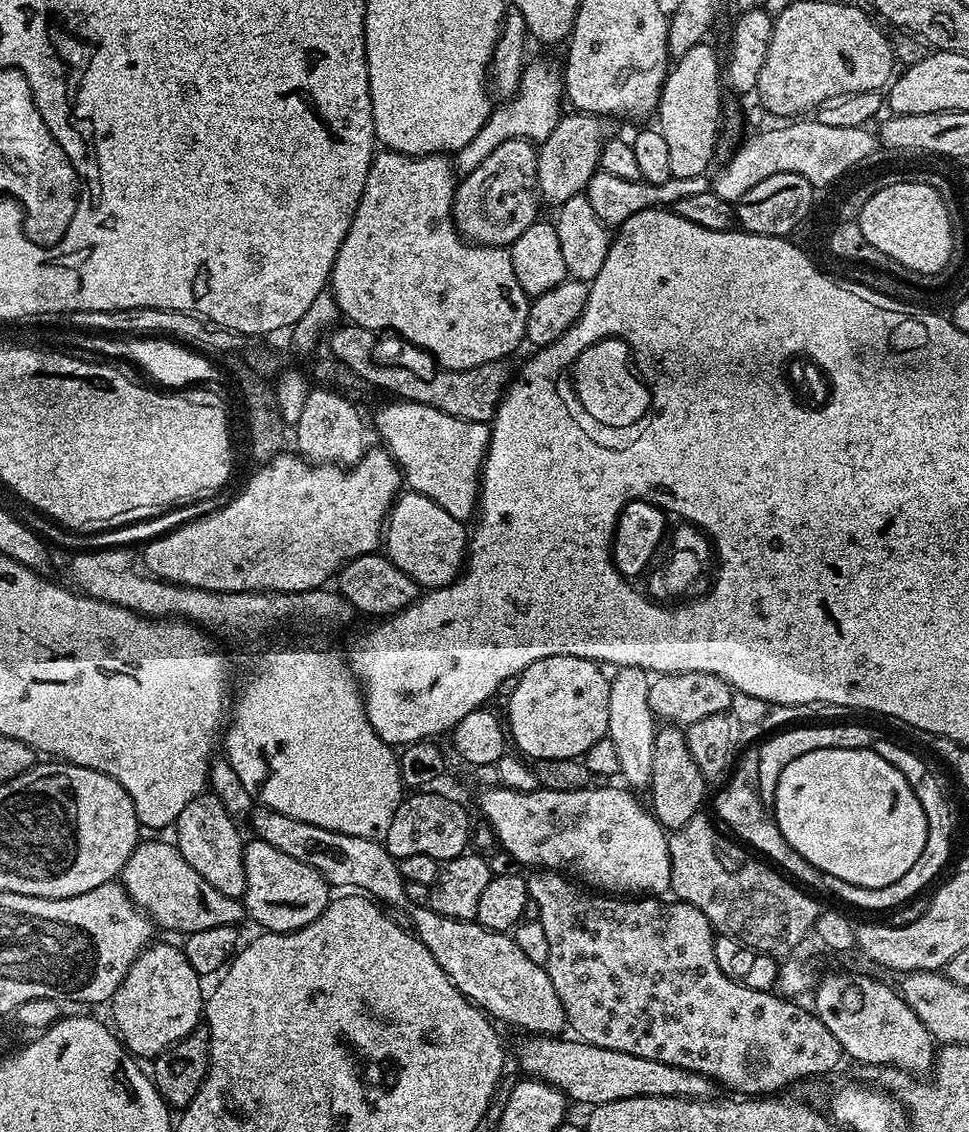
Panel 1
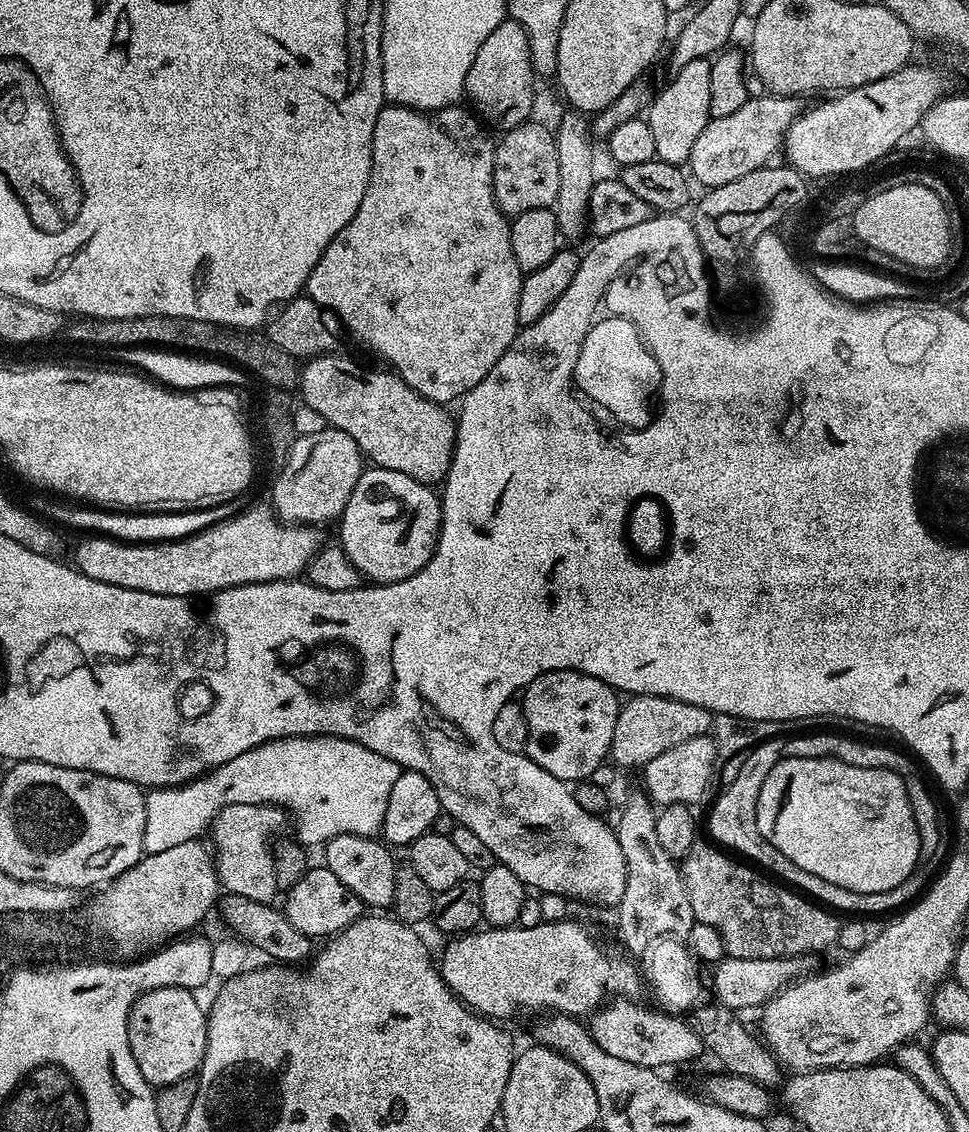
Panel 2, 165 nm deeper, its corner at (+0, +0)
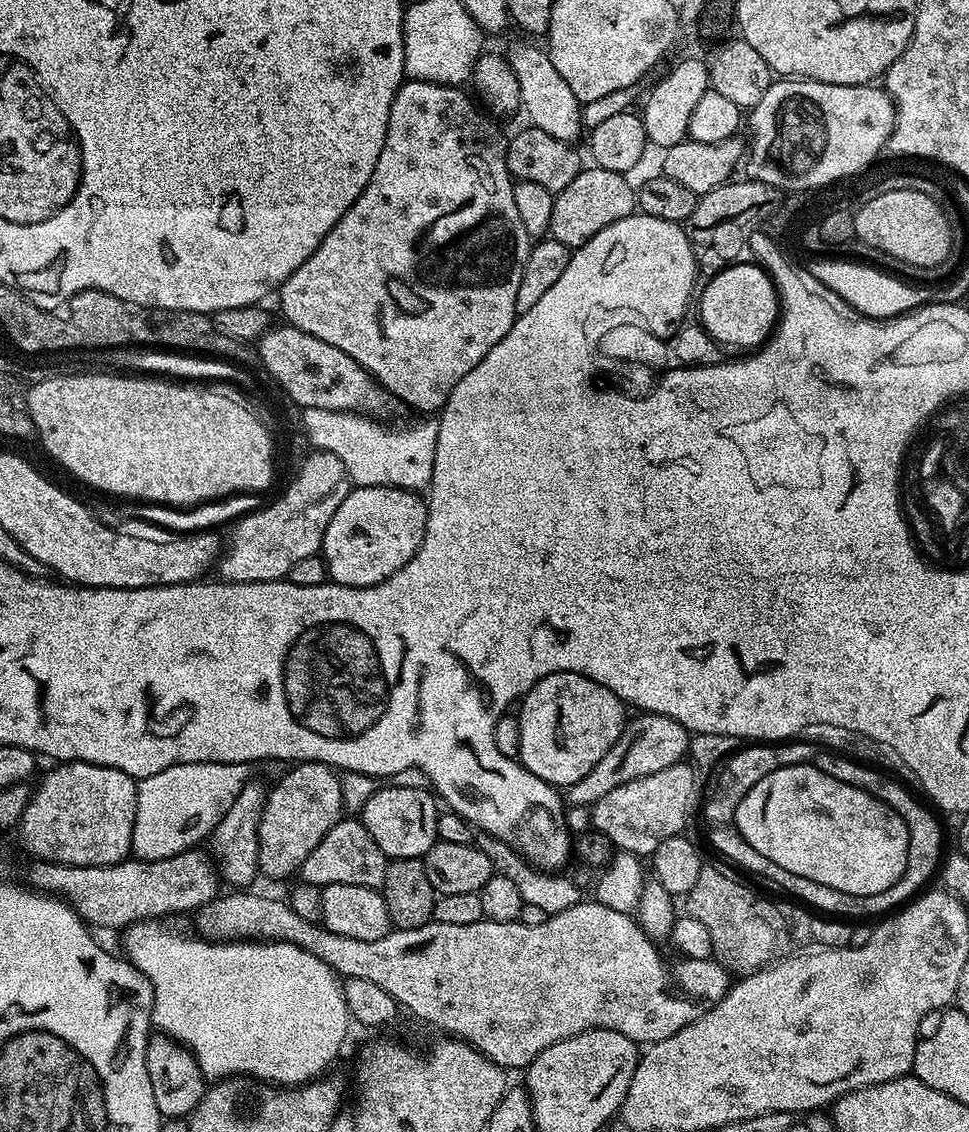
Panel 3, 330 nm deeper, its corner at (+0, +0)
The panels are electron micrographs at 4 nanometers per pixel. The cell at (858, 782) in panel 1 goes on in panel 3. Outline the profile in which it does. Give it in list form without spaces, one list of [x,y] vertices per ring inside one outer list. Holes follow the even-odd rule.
[[[813,763],[788,765],[766,774],[738,803],[735,821],[742,838],[746,838],[758,854],[770,858],[770,862],[782,866],[782,870],[798,874],[798,878],[810,878],[810,882],[830,886],[830,890],[842,890],[842,894],[882,894],[882,890],[894,886],[906,870],[908,827],[898,813],[866,794],[866,790],[846,786],[846,782],[824,774]]]

